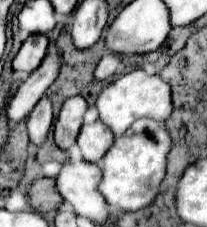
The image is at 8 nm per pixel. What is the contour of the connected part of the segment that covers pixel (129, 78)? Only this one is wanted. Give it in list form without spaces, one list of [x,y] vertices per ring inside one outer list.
[[[134,69],[122,77],[118,77],[116,81],[108,83],[100,91],[100,95],[96,99],[96,109],[100,113],[100,121],[104,121],[116,137],[120,137],[120,133],[124,133],[124,129],[128,129],[132,125],[132,121],[136,121],[140,117],[150,117],[156,121],[166,121],[170,117],[170,113],[172,113],[170,85],[164,83],[156,75],[146,75],[142,69]]]

